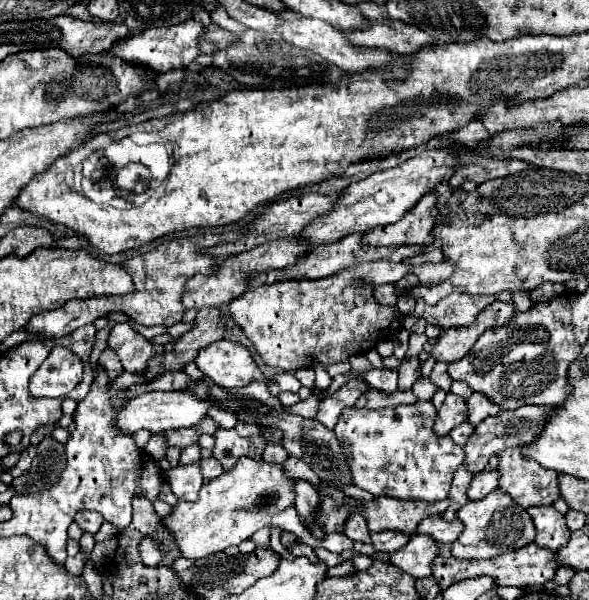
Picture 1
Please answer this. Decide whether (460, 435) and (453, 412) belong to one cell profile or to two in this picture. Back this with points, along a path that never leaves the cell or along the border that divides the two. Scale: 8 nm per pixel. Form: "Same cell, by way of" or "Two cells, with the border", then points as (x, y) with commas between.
Two cells, with the border (447, 438), (448, 434), (455, 427), (457, 427), (457, 425), (461, 425), (461, 423), (465, 423), (465, 421), (468, 421)

